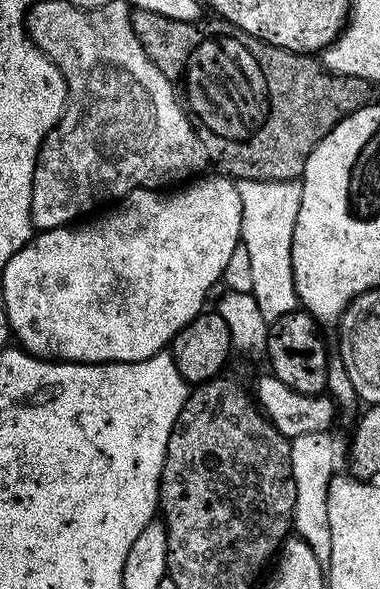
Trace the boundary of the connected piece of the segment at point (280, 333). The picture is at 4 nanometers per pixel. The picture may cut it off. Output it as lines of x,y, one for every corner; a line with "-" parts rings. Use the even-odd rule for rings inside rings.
296,310
283,314
268,325
268,336
264,355
269,356
268,371
283,386
291,386
291,390
299,390
299,394
319,396
326,391
327,368
330,349
325,349
325,340
321,337
322,325
314,316
304,310

